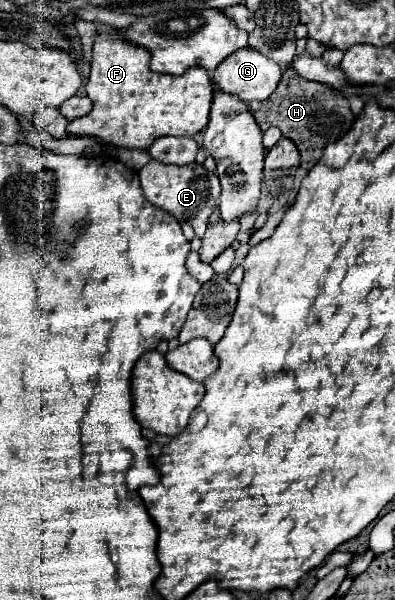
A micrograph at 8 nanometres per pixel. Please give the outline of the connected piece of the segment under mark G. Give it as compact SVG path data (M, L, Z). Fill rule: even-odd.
M243 47L227 57L213 73L213 83L237 95L243 101L269 99L281 81L281 67L255 51L253 47Z

